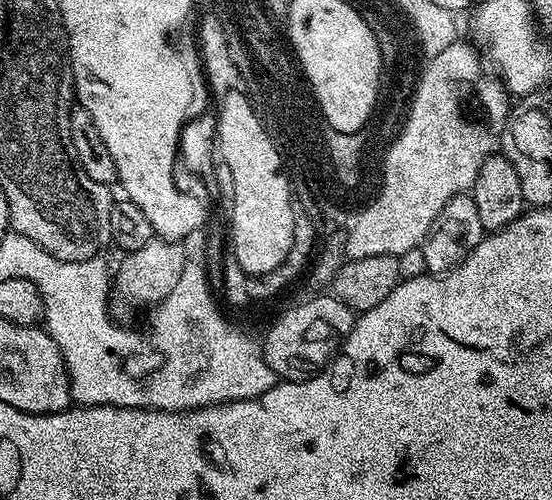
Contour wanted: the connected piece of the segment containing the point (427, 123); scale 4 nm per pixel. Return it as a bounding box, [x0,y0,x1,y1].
[350,39,512,259]

